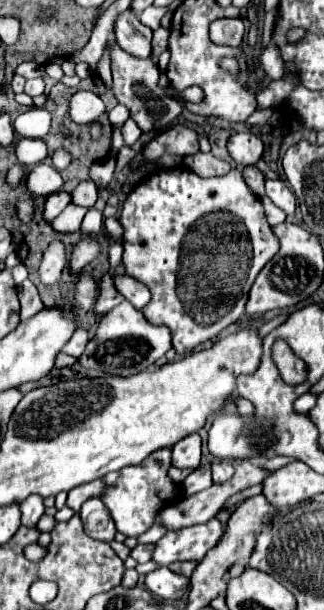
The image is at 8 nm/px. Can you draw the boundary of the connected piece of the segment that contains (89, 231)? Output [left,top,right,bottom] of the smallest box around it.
[81,208,103,236]

